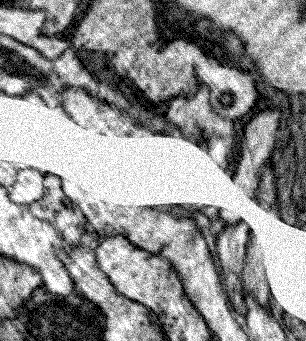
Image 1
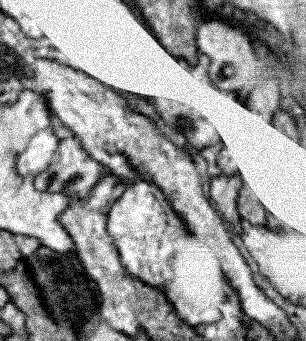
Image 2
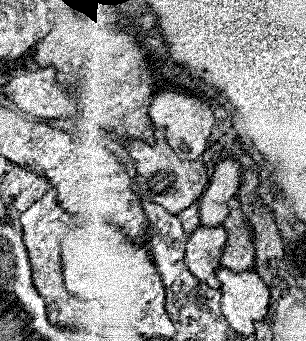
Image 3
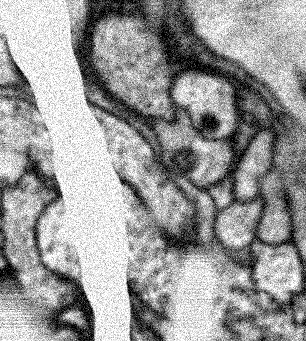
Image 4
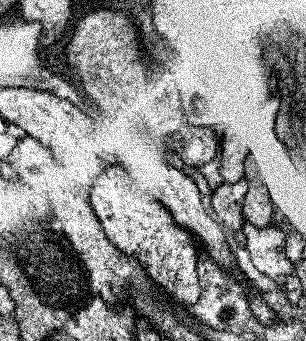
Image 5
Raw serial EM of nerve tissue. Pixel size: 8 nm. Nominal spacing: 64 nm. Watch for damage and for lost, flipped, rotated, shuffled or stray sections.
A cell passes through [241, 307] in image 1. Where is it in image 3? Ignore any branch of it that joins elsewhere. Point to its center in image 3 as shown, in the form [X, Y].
[204, 252]

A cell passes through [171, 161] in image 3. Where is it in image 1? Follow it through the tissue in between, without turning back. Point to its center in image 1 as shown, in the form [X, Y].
[216, 140]

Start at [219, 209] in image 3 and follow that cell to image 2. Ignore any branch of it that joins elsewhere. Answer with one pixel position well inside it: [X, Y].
[264, 104]

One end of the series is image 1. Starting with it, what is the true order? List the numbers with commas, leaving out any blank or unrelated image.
1, 2, 5, 4, 3

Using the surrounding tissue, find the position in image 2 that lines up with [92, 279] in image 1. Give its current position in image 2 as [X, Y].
[100, 250]

